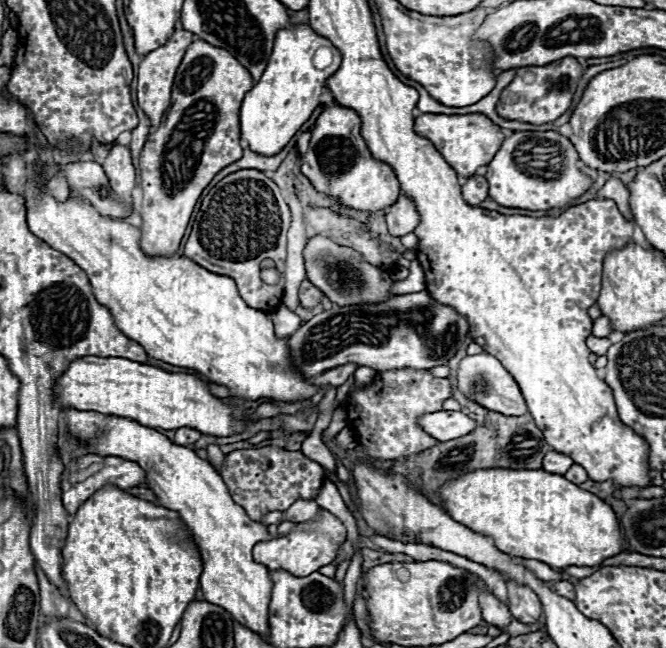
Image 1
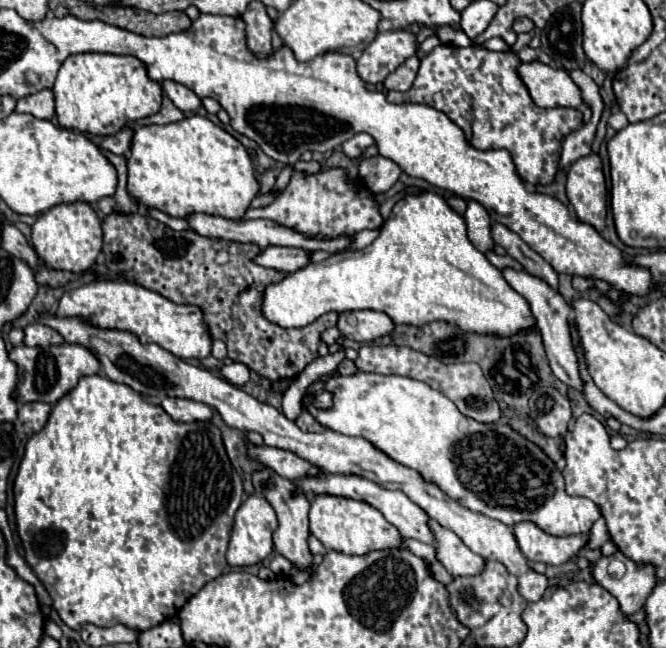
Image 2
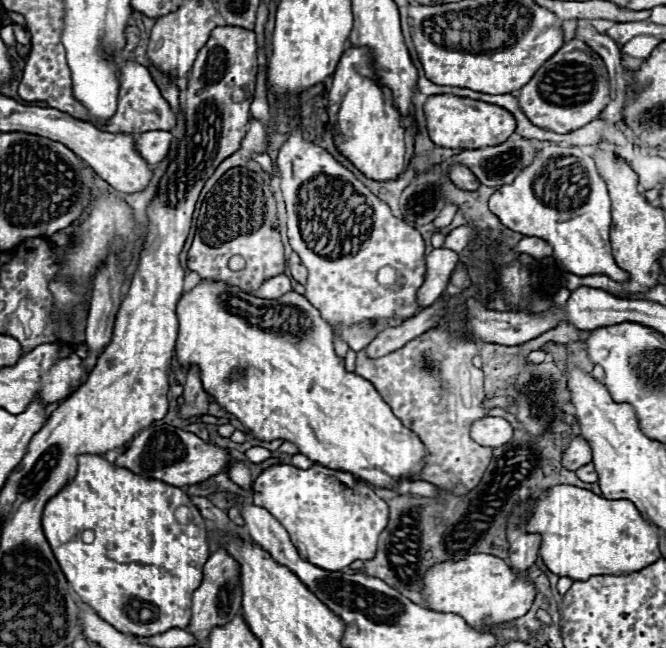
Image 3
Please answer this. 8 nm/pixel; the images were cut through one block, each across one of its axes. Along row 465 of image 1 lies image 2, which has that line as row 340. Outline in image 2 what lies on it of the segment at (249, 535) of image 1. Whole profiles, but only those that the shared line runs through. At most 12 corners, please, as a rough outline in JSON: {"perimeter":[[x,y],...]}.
{"perimeter":[[136,282],[66,290],[58,318],[122,330],[178,358],[202,360],[200,308]]}

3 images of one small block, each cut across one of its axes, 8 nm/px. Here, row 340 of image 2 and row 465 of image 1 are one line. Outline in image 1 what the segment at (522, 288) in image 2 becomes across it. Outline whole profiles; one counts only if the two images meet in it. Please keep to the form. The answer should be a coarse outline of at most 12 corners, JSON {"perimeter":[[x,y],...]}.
{"perimeter":[[548,452],[542,468],[566,474],[574,460],[560,452]]}

